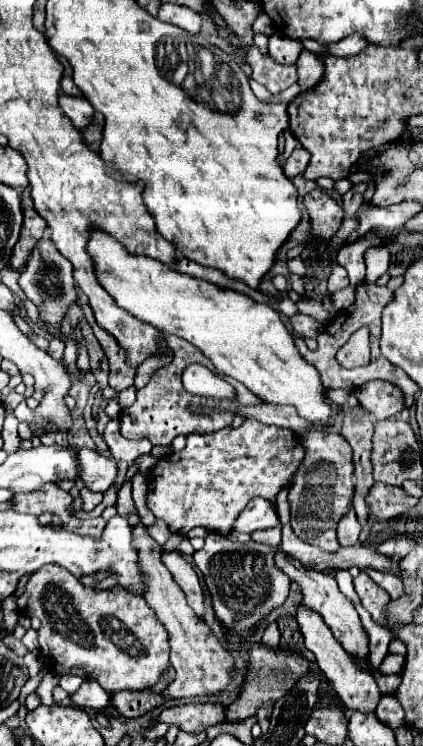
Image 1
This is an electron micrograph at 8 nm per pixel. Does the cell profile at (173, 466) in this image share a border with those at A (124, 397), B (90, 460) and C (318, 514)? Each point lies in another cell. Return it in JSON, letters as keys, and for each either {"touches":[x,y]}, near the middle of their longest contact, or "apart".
{"A":"apart","B":"apart","C":{"touches":[301,460]}}

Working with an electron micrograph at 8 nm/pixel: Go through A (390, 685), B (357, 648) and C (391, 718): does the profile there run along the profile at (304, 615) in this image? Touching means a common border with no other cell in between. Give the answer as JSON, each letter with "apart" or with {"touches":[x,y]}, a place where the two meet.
{"A":{"touches":[375,681]},"B":{"touches":[328,626]},"C":{"touches":[378,701]}}

